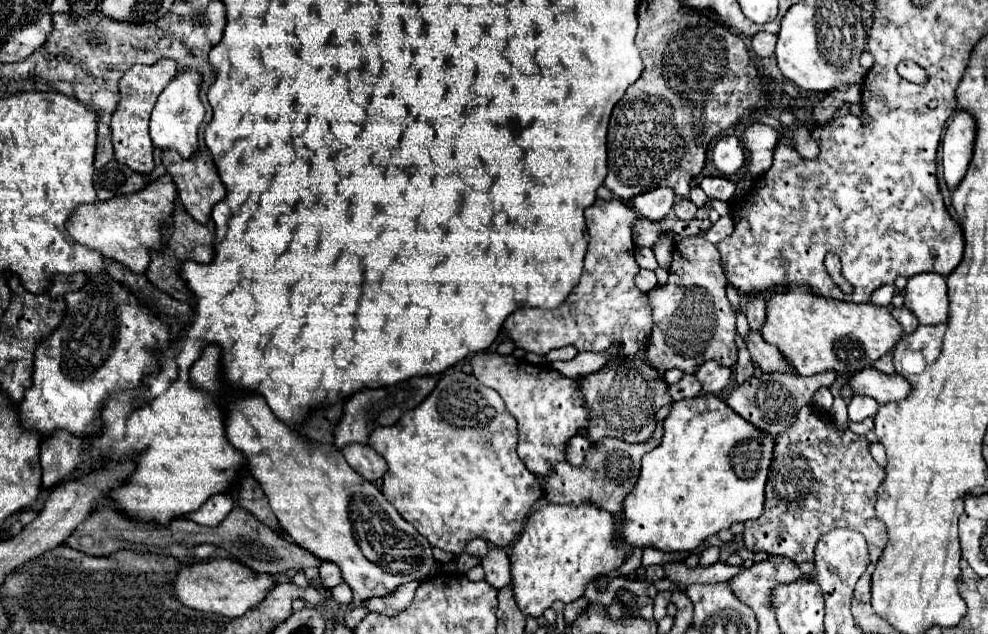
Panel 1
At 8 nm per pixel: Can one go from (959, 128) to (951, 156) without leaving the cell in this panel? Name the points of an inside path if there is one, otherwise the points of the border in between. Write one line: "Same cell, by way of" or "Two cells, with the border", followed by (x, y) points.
Same cell, by way of (955, 142)

